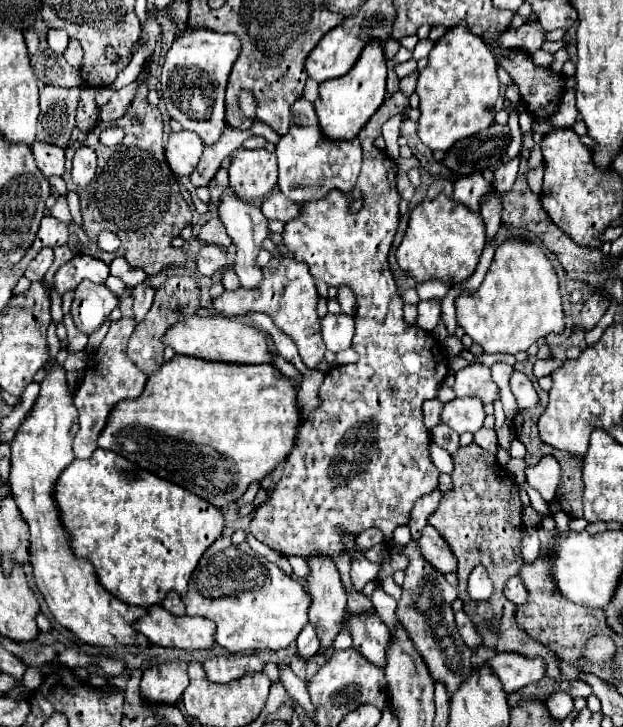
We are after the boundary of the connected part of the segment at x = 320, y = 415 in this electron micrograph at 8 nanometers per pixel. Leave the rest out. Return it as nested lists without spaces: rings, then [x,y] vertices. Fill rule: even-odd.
[[[395,92],[391,98],[387,98],[383,102],[383,106],[371,116],[371,120],[363,126],[363,130],[359,132],[359,140],[361,140],[361,146],[363,146],[363,168],[361,168],[361,174],[359,174],[359,180],[357,180],[357,186],[351,194],[343,194],[339,190],[331,190],[331,194],[327,194],[325,198],[321,200],[315,200],[315,202],[307,202],[307,204],[301,204],[303,210],[301,210],[301,216],[287,222],[285,224],[285,230],[283,230],[283,242],[285,246],[293,252],[293,258],[299,260],[299,262],[305,262],[309,266],[309,272],[315,280],[323,280],[325,284],[347,284],[353,288],[355,296],[357,296],[357,312],[355,312],[355,336],[353,336],[353,344],[351,348],[359,354],[359,360],[355,364],[341,364],[341,366],[335,366],[331,368],[329,372],[325,372],[325,380],[323,384],[319,386],[319,406],[315,410],[309,412],[307,420],[303,420],[301,428],[299,428],[299,434],[297,434],[297,442],[295,442],[295,448],[293,452],[289,454],[287,462],[285,462],[285,470],[283,470],[283,476],[281,480],[275,484],[269,500],[265,500],[261,504],[261,508],[255,512],[253,520],[251,520],[251,534],[267,544],[269,548],[273,548],[275,552],[283,554],[283,556],[301,556],[301,558],[311,558],[311,556],[335,556],[335,554],[341,554],[345,550],[343,546],[343,534],[359,534],[367,528],[377,528],[383,532],[385,536],[385,542],[389,542],[393,538],[393,530],[397,526],[405,526],[409,524],[409,514],[411,514],[411,508],[415,504],[417,498],[421,498],[423,494],[431,494],[433,490],[439,488],[439,470],[437,466],[431,462],[431,456],[429,456],[429,444],[431,444],[431,434],[429,430],[425,428],[423,424],[423,418],[421,418],[421,404],[425,400],[431,400],[431,398],[437,398],[437,390],[439,390],[439,382],[445,380],[447,372],[449,372],[449,362],[447,362],[447,356],[443,356],[441,348],[437,346],[435,338],[417,328],[417,326],[411,326],[405,322],[403,318],[403,300],[397,292],[397,286],[395,286],[395,280],[391,276],[391,270],[389,270],[389,262],[387,262],[387,254],[389,254],[389,248],[393,244],[393,236],[397,232],[397,226],[399,226],[399,192],[397,192],[397,164],[385,156],[381,150],[377,150],[373,146],[373,140],[381,134],[381,126],[391,118],[391,116],[397,116],[397,114],[405,114],[405,108],[407,108],[407,98],[401,94],[401,92]],[[353,198],[363,198],[363,208],[357,212],[357,214],[351,214],[347,210],[347,204],[353,200]]]

